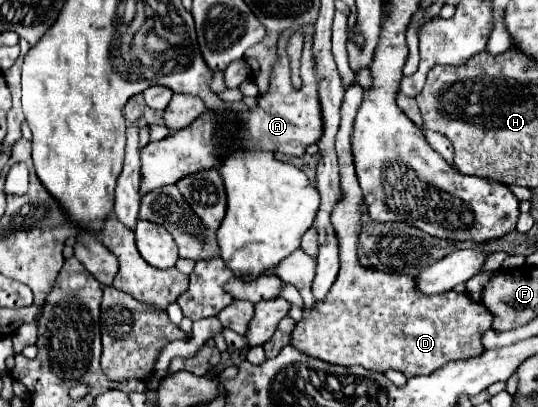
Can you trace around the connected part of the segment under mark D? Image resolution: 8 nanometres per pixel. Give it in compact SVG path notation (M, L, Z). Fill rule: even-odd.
M352 83L346 89L344 103L342 103L342 123L336 135L336 153L338 153L338 165L340 165L340 187L344 193L344 199L334 207L332 225L338 235L340 243L340 273L324 301L316 301L312 309L304 309L304 317L296 323L292 331L292 345L312 357L336 363L336 365L362 365L372 371L384 373L386 369L402 371L406 377L416 375L430 375L432 371L440 369L444 363L458 361L458 359L470 359L480 355L484 351L480 343L480 335L492 327L492 315L486 311L482 303L474 303L468 295L446 291L440 295L420 295L414 289L410 275L388 275L376 269L366 269L358 261L358 229L362 219L362 191L356 179L354 171L354 159L350 149L350 135L352 135L352 123L356 117L356 111L362 103L364 89L358 83Z

